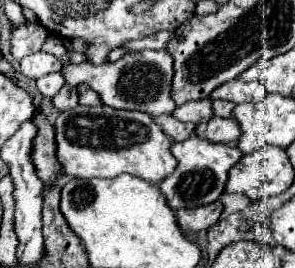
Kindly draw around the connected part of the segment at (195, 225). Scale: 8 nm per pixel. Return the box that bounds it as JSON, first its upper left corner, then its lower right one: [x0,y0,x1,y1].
[176,201,224,233]

